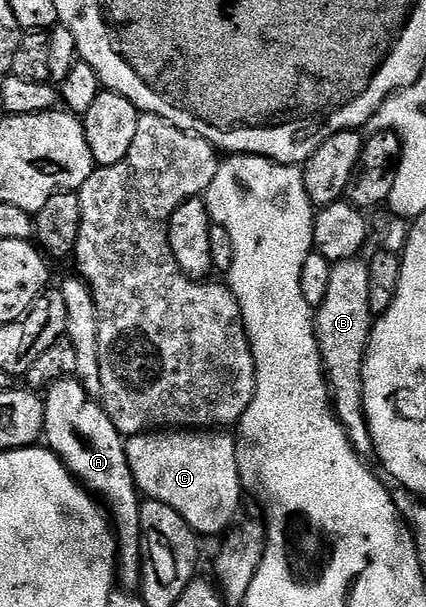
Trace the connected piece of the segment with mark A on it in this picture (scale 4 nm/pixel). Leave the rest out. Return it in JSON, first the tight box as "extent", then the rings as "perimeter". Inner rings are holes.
{"extent":[42,377,143,590],"perimeter":[[[75,377],[61,379],[45,390],[43,410],[45,423],[42,440],[46,448],[57,454],[71,476],[105,506],[117,538],[118,580],[124,581],[128,590],[138,590],[143,567],[141,494],[129,467],[123,434],[117,431],[117,427],[113,427],[113,419],[109,419],[102,404],[89,396]]]}

